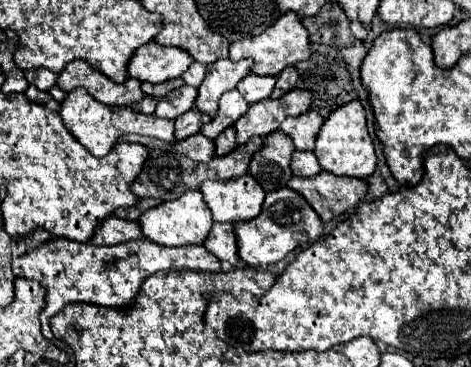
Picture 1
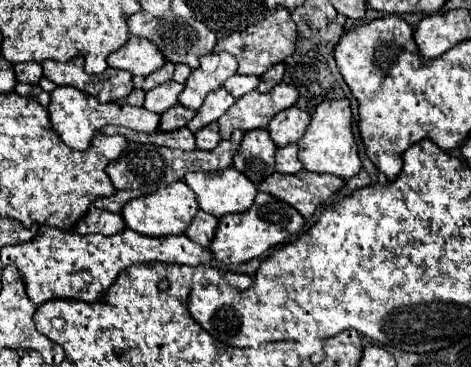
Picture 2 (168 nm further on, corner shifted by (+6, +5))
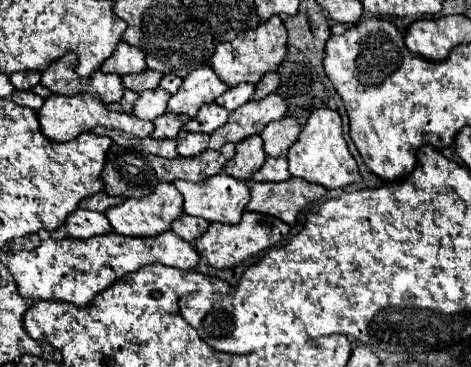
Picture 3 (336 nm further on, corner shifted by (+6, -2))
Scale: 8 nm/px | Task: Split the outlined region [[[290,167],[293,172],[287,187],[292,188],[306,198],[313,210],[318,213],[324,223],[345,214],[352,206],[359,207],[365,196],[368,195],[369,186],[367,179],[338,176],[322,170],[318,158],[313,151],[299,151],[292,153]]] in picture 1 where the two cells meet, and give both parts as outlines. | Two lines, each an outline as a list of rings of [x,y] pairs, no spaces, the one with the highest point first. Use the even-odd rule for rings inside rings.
[[[294,151],[290,167],[293,176],[299,177],[316,176],[323,171],[313,151]]]
[[[322,171],[320,174],[311,177],[292,176],[287,187],[301,193],[302,197],[306,198],[310,206],[318,213],[318,216],[320,216],[320,219],[324,223],[345,214],[347,212],[346,210],[352,208],[352,206],[359,207],[369,192],[367,179],[338,176],[326,171]]]

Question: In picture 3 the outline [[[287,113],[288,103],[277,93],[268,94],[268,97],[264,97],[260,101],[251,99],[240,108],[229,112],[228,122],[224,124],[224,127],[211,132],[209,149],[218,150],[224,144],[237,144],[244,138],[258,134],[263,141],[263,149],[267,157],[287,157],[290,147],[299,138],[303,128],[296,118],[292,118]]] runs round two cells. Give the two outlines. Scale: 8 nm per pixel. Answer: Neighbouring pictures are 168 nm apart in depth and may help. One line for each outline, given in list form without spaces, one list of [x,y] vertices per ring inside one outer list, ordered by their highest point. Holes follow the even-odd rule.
[[[277,93],[268,94],[268,97],[260,101],[251,99],[240,108],[229,112],[228,122],[224,127],[211,132],[209,149],[218,150],[224,144],[237,144],[254,134],[260,135],[268,123],[280,120],[287,113],[288,103]]]
[[[290,115],[268,123],[259,135],[267,157],[287,157],[290,147],[299,138],[302,128],[298,120]]]

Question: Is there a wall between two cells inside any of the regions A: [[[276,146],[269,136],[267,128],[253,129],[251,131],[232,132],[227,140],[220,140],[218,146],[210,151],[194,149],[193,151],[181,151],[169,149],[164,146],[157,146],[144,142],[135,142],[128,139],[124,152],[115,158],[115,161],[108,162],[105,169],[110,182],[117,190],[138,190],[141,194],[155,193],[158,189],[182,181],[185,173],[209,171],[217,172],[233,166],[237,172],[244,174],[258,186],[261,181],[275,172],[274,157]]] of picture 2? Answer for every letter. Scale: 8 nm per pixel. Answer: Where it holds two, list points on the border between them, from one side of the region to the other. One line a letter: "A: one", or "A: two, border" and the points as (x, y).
A: two, border (243, 132), (231, 160), (232, 165)

